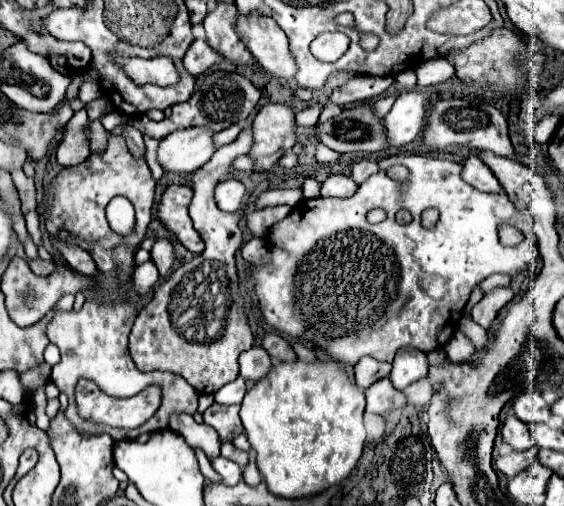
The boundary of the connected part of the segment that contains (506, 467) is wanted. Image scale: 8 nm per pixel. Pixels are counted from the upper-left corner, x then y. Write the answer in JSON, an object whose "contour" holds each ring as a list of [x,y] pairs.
{"contour":[[[533,446],[531,450],[527,452],[511,452],[507,456],[501,456],[495,460],[495,466],[507,476],[507,478],[513,478],[517,476],[519,472],[523,472],[531,462],[537,460],[537,448]]]}

